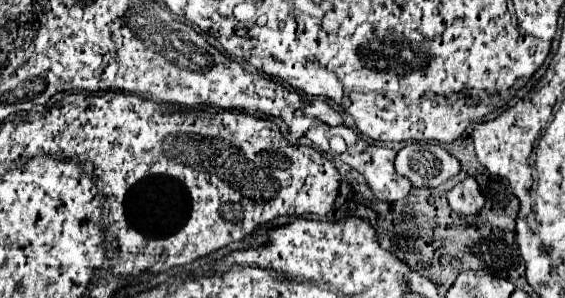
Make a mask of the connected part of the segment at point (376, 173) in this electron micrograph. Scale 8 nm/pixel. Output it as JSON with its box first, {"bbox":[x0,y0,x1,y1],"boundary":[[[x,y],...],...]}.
{"bbox":[306,125,410,201],"boundary":[[[322,125],[322,127],[314,127],[306,133],[306,139],[310,139],[314,145],[318,145],[324,153],[330,151],[328,147],[328,135],[342,135],[346,139],[346,145],[348,145],[348,151],[342,153],[342,161],[348,163],[352,169],[356,169],[368,183],[368,187],[372,189],[374,197],[380,199],[380,201],[398,201],[398,199],[404,199],[410,191],[410,181],[402,175],[398,175],[394,171],[394,157],[396,157],[396,151],[388,149],[388,147],[382,147],[382,145],[368,145],[366,141],[362,141],[352,129],[348,127],[330,127],[328,125]]]}

